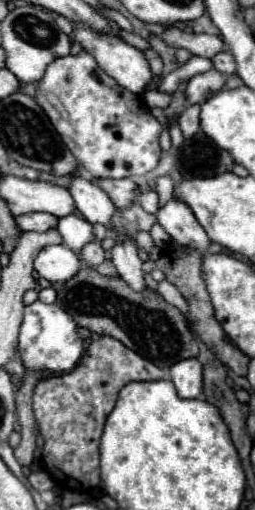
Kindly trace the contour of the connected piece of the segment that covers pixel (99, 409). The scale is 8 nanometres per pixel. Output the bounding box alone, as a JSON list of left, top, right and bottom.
[34,336,164,488]

